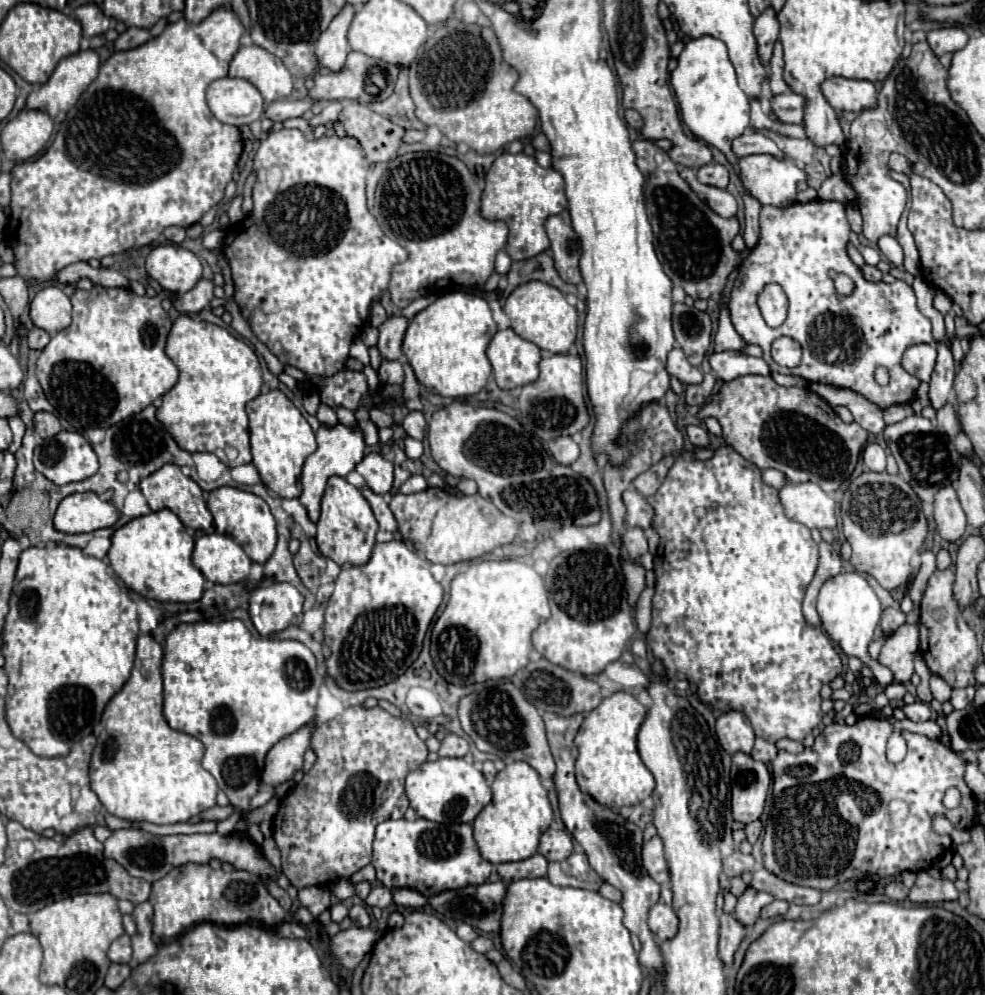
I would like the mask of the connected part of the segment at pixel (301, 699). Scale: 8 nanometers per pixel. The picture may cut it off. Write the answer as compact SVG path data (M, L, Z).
M198 620L198 622L180 622L176 624L164 638L164 662L162 662L162 678L164 678L164 718L170 724L170 728L178 732L186 732L194 738L198 738L206 746L206 754L202 758L202 766L216 778L220 790L226 792L230 798L230 806L234 808L234 814L240 810L246 810L250 806L252 796L260 790L260 776L262 776L262 766L264 766L264 756L266 752L284 736L290 736L292 732L308 726L314 716L316 716L316 702L318 702L318 690L324 684L324 676L318 674L316 658L306 648L302 642L296 640L280 640L280 638L264 638L264 636L252 636L248 628L242 624L242 620L222 620L222 622L212 622L212 620Z

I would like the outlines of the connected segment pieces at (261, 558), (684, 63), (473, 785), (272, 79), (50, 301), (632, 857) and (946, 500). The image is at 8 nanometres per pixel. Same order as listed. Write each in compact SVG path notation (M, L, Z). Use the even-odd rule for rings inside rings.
M222 486L222 488L216 488L210 492L208 506L214 516L216 532L232 536L242 546L242 550L246 552L246 556L252 562L264 564L272 556L274 546L276 546L276 522L274 522L274 516L270 512L268 504L262 498L258 498L252 492Z
M702 36L686 42L682 54L678 56L676 70L670 73L670 84L675 99L680 104L682 120L690 128L690 132L706 144L722 150L738 170L738 158L734 156L730 144L736 136L748 130L750 104L748 96L736 82L736 72L728 58L724 42L712 36Z
M438 758L436 762L424 762L406 776L406 796L420 818L446 824L472 822L492 800L492 792L482 772L462 758Z
M252 44L240 46L230 62L230 78L244 78L258 86L266 102L288 98L292 92L292 74L280 58Z
M54 284L44 286L36 292L30 302L30 320L36 328L46 330L50 336L58 334L70 324L70 300L68 296Z
M544 712L544 724L546 724L546 734L548 734L548 742L552 748L552 756L556 760L556 776L554 776L554 784L558 790L558 804L560 804L560 814L562 820L568 828L568 832L576 838L576 842L584 848L590 866L598 872L598 876L612 884L614 888L618 888L622 892L622 910L624 910L624 926L632 932L638 934L640 942L642 942L642 952L640 952L640 964L648 970L648 972L660 972L664 970L662 964L662 954L658 950L658 944L654 940L654 936L648 930L648 922L646 922L646 910L658 902L660 896L660 884L654 882L646 870L642 868L642 828L638 828L636 824L632 824L630 820L624 820L620 814L612 812L606 806L600 806L598 802L594 802L594 798L590 798L588 794L582 794L578 784L576 784L576 776L574 776L574 762L576 762L576 746L574 746L574 736L584 720L582 714L574 714L574 716L560 716L554 712Z
M944 486L942 490L938 490L936 502L934 502L934 520L936 520L938 534L944 540L956 542L964 536L966 514L964 514L964 510L958 502L956 490L952 486Z

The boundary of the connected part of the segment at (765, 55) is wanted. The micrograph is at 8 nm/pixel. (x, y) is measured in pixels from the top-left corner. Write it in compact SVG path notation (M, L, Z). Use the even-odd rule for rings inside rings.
M766 8L756 20L754 20L754 36L758 40L758 48L760 48L760 58L764 64L768 64L770 56L772 56L772 48L774 42L778 40L778 30L780 24L776 20L776 12L774 8Z

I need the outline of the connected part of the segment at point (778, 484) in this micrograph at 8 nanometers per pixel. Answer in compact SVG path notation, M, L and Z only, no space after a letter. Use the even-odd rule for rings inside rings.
M764 470L762 472L762 478L764 478L764 482L768 484L768 486L772 486L772 488L782 488L784 484L786 484L786 476L780 472L780 470Z

